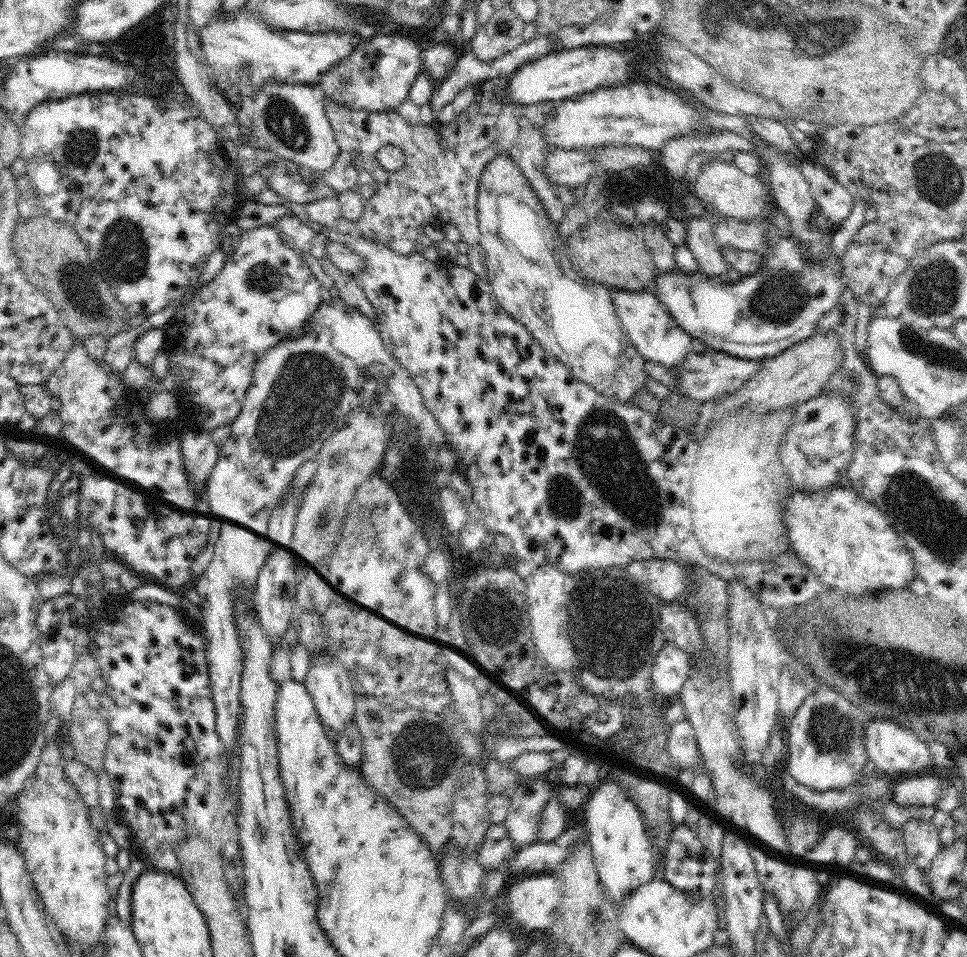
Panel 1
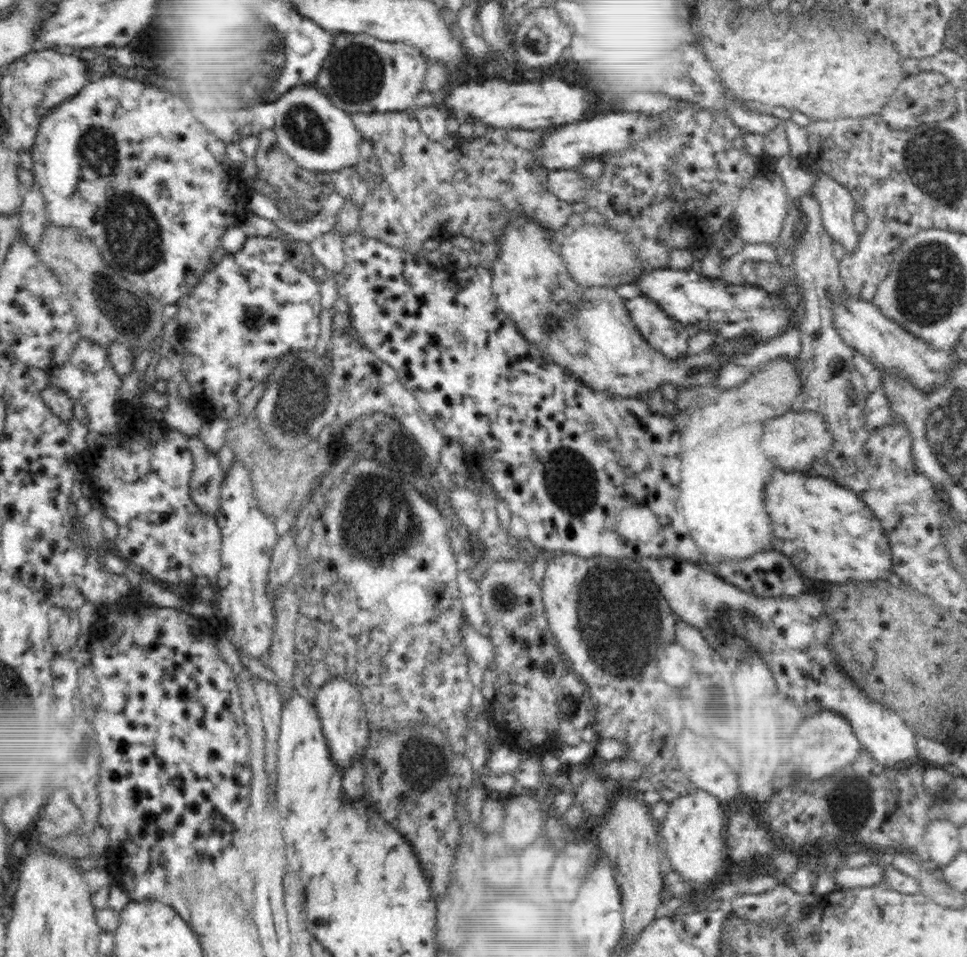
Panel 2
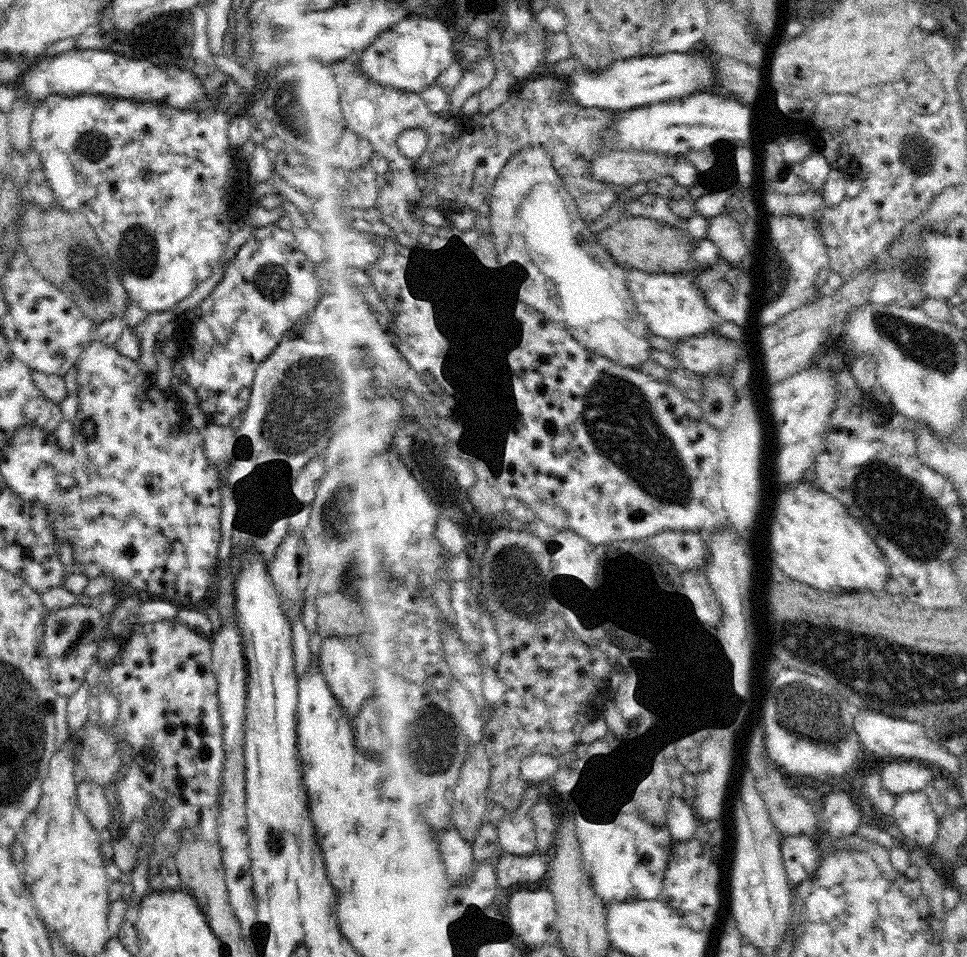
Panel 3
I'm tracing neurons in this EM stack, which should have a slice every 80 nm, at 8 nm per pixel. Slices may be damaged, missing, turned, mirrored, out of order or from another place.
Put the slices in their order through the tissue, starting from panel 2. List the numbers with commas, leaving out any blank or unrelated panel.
2, 1, 3

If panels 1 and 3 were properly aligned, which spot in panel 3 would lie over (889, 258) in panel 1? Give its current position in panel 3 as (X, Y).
(865, 239)

